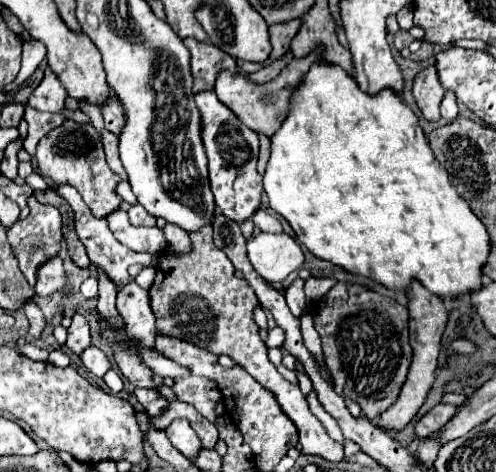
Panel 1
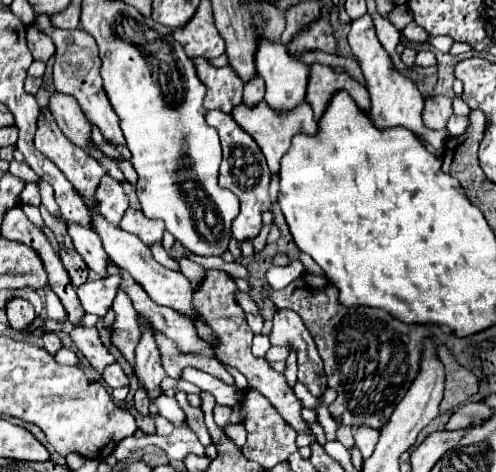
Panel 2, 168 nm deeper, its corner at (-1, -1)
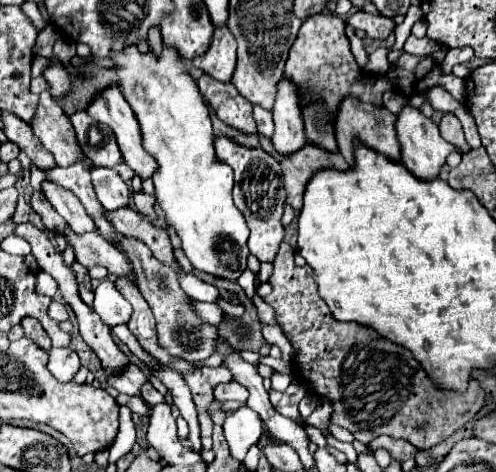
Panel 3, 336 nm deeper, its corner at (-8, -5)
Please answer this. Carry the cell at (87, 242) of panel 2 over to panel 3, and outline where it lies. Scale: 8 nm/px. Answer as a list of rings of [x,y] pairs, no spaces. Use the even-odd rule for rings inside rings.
[[[48,178],[42,182],[42,190],[44,190],[48,202],[56,208],[56,212],[68,222],[68,226],[76,234],[96,232],[96,226],[94,226],[92,218],[88,216],[88,212],[84,210],[84,206],[80,206],[78,198],[70,190],[64,190],[62,186],[54,184]]]

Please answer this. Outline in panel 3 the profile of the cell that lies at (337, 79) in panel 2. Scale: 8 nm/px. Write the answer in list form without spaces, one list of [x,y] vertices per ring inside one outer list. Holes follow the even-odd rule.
[[[344,98],[338,120],[336,120],[336,138],[340,142],[340,154],[344,154],[344,158],[350,166],[354,166],[354,140],[384,154],[386,158],[392,158],[394,162],[402,162],[400,144],[398,144],[398,136],[396,136],[396,116],[392,112],[388,112],[386,108],[364,104],[356,98]]]

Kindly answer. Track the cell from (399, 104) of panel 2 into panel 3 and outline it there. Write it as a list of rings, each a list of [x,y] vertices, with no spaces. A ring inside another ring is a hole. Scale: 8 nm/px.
[[[410,104],[398,114],[398,122],[396,122],[396,130],[398,130],[398,138],[400,138],[400,148],[402,148],[402,162],[404,166],[416,176],[416,178],[422,178],[426,182],[438,178],[440,174],[440,168],[446,164],[446,156],[450,152],[454,152],[456,148],[446,142],[440,132],[438,132],[438,126],[426,118],[420,110],[412,108]]]

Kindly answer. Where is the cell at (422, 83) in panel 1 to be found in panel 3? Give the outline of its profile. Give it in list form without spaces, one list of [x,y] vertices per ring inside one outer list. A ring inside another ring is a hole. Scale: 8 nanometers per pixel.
[[[444,114],[442,122],[440,122],[440,134],[450,142],[454,144],[462,154],[470,152],[470,146],[464,138],[464,132],[462,132],[462,126],[458,122],[458,118],[454,114]]]

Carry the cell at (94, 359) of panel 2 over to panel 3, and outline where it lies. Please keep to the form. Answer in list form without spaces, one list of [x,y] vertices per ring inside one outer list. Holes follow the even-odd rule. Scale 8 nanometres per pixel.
[[[128,364],[128,370],[124,370],[124,374],[118,374],[116,378],[108,376],[108,384],[114,386],[118,392],[138,398],[142,398],[142,386],[146,380],[146,374],[136,364]]]

